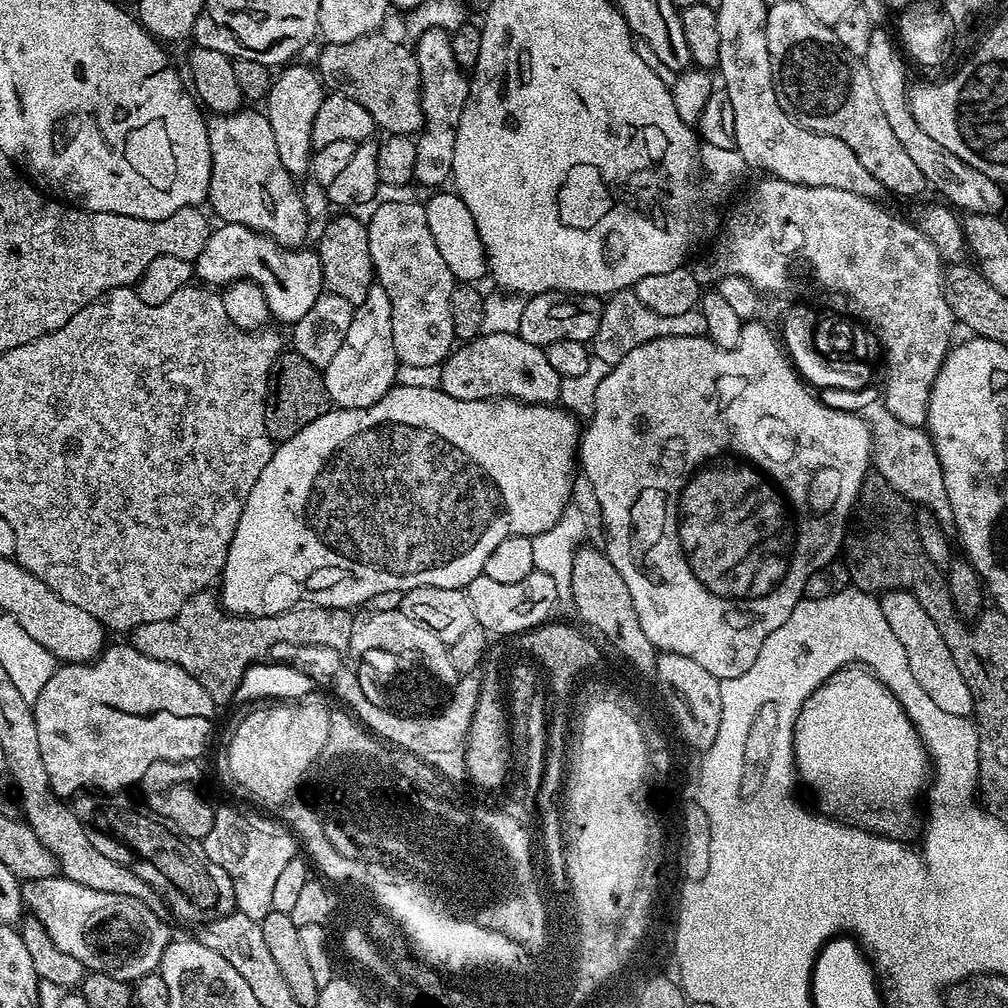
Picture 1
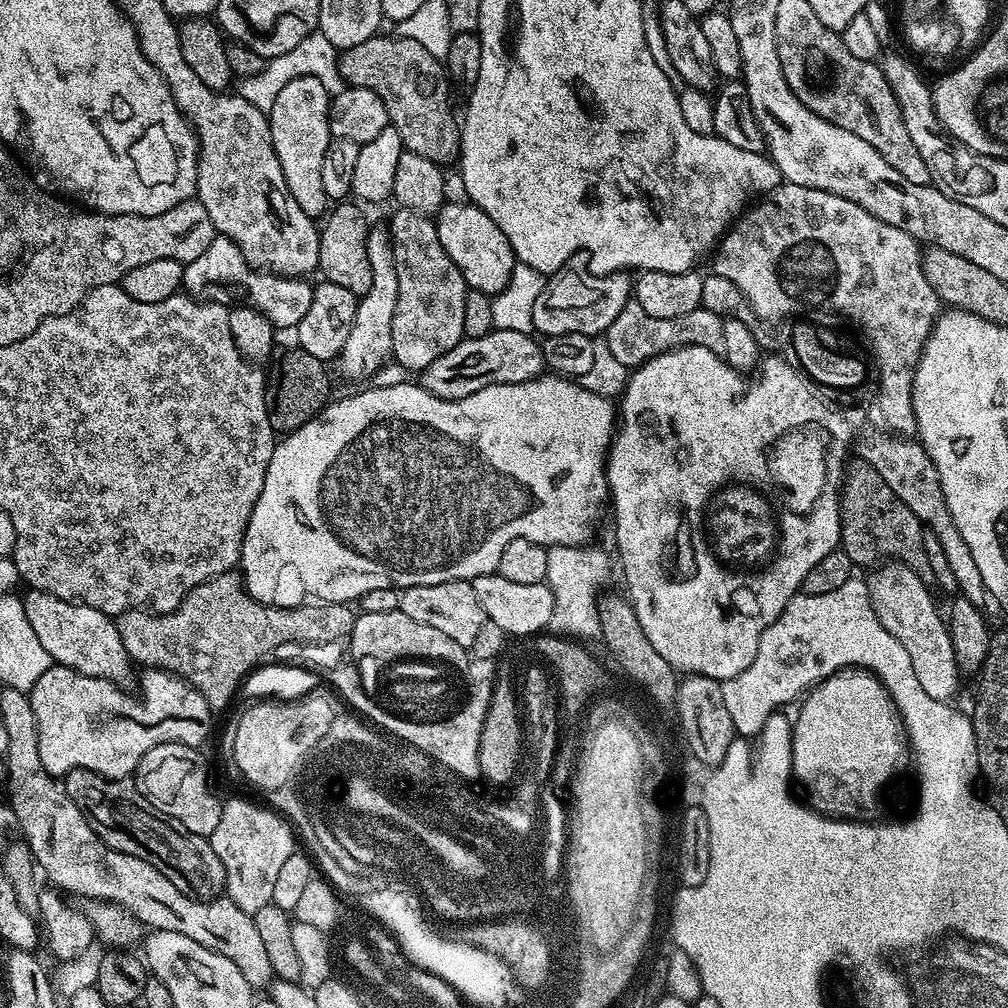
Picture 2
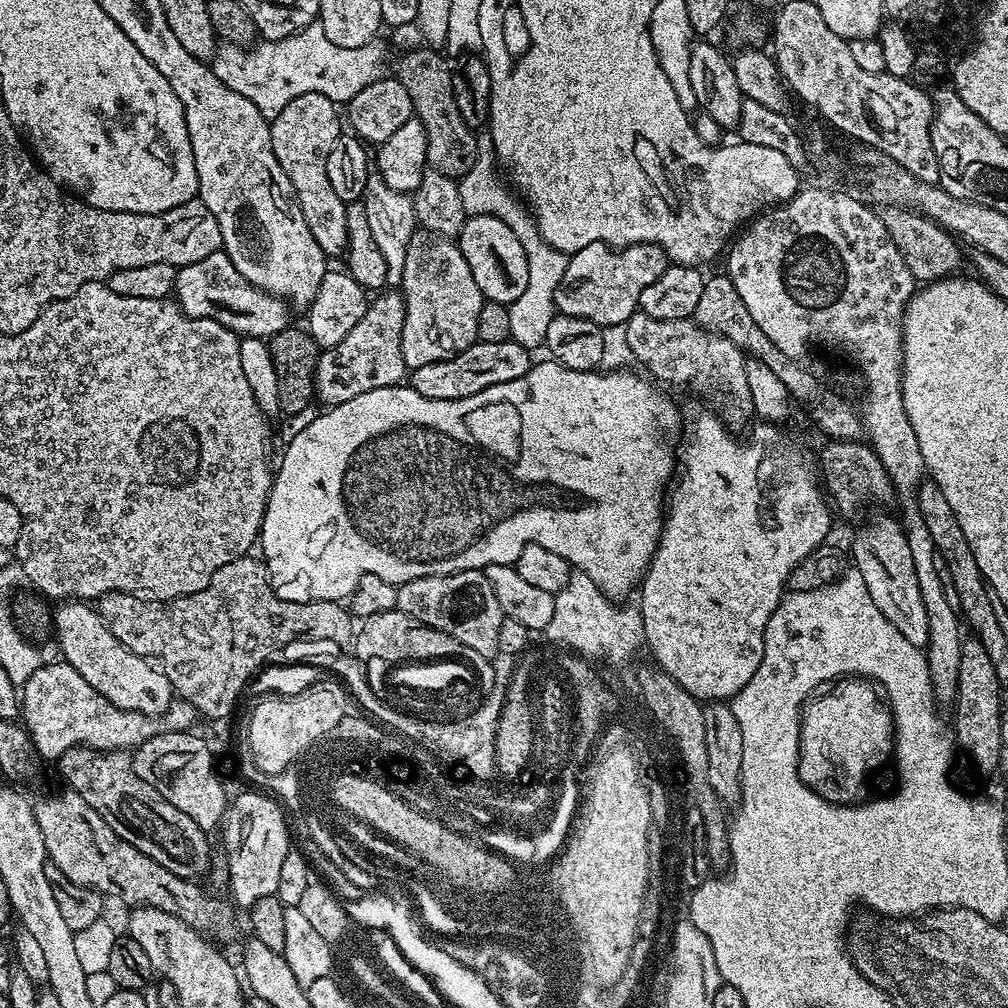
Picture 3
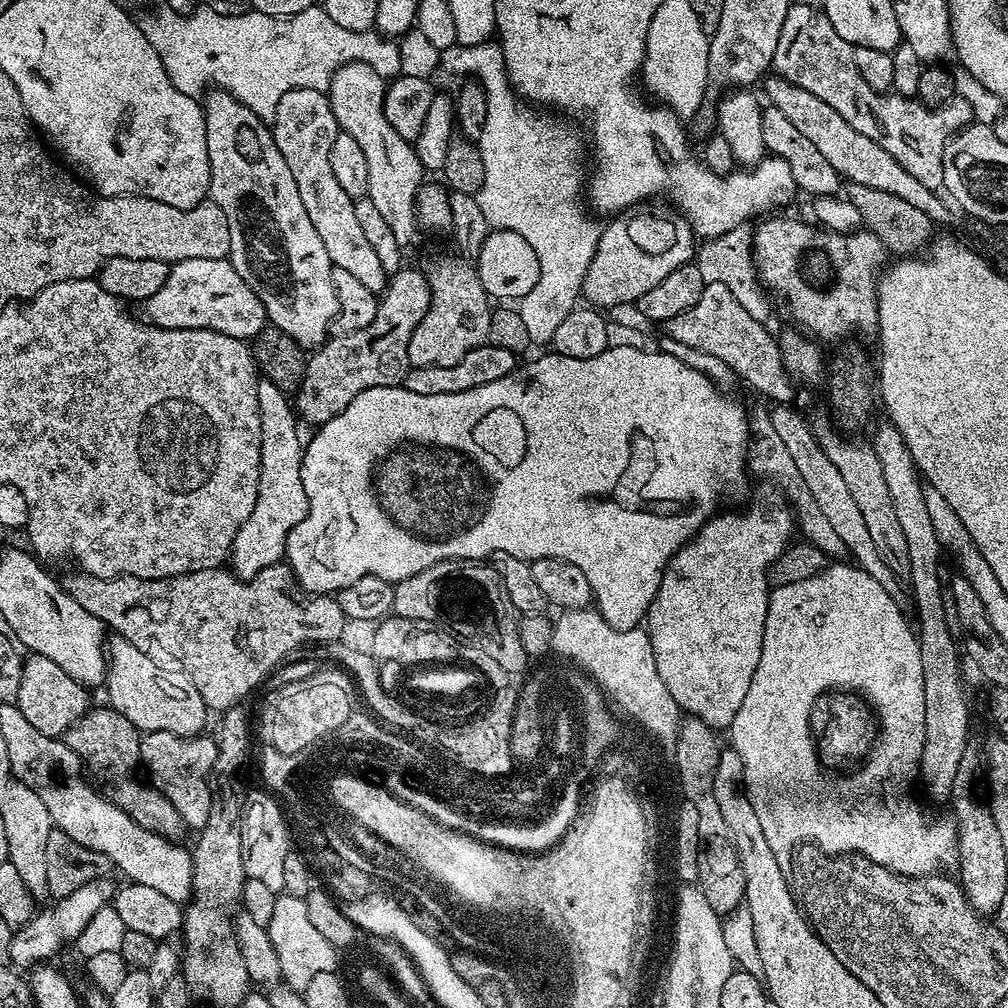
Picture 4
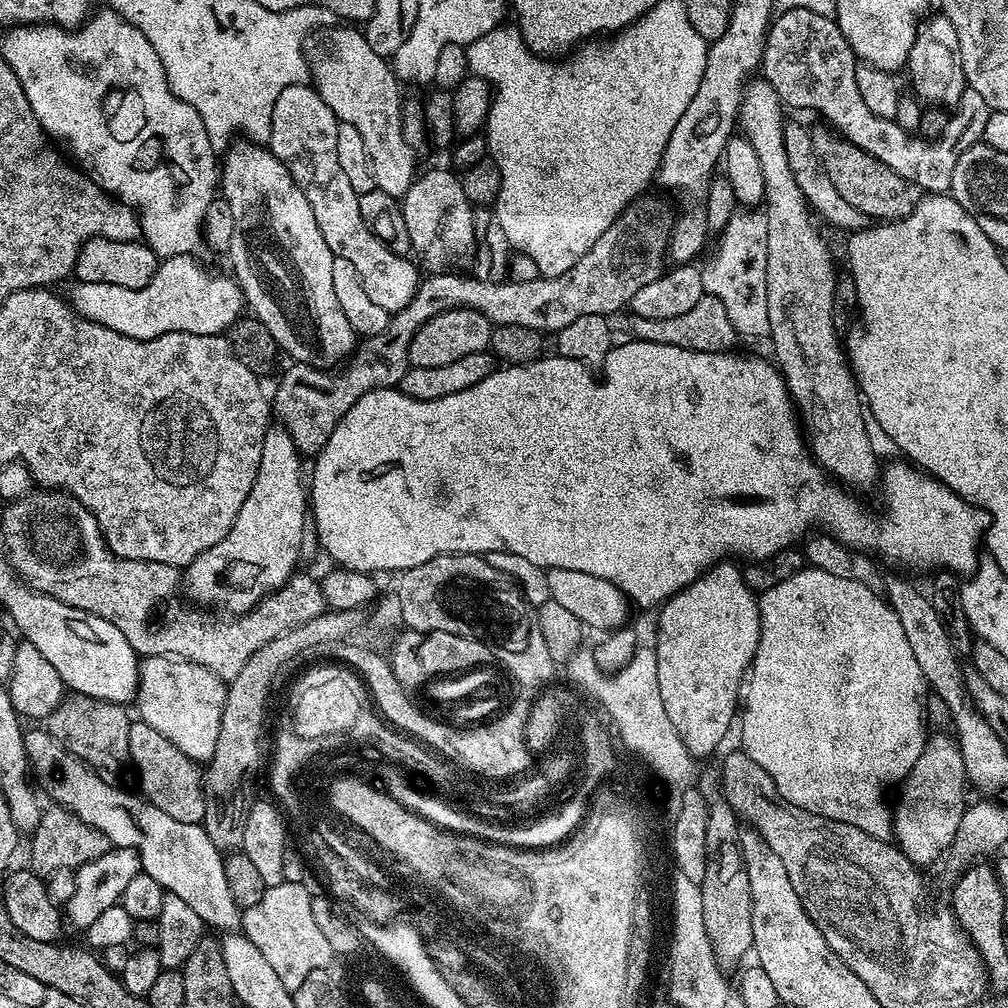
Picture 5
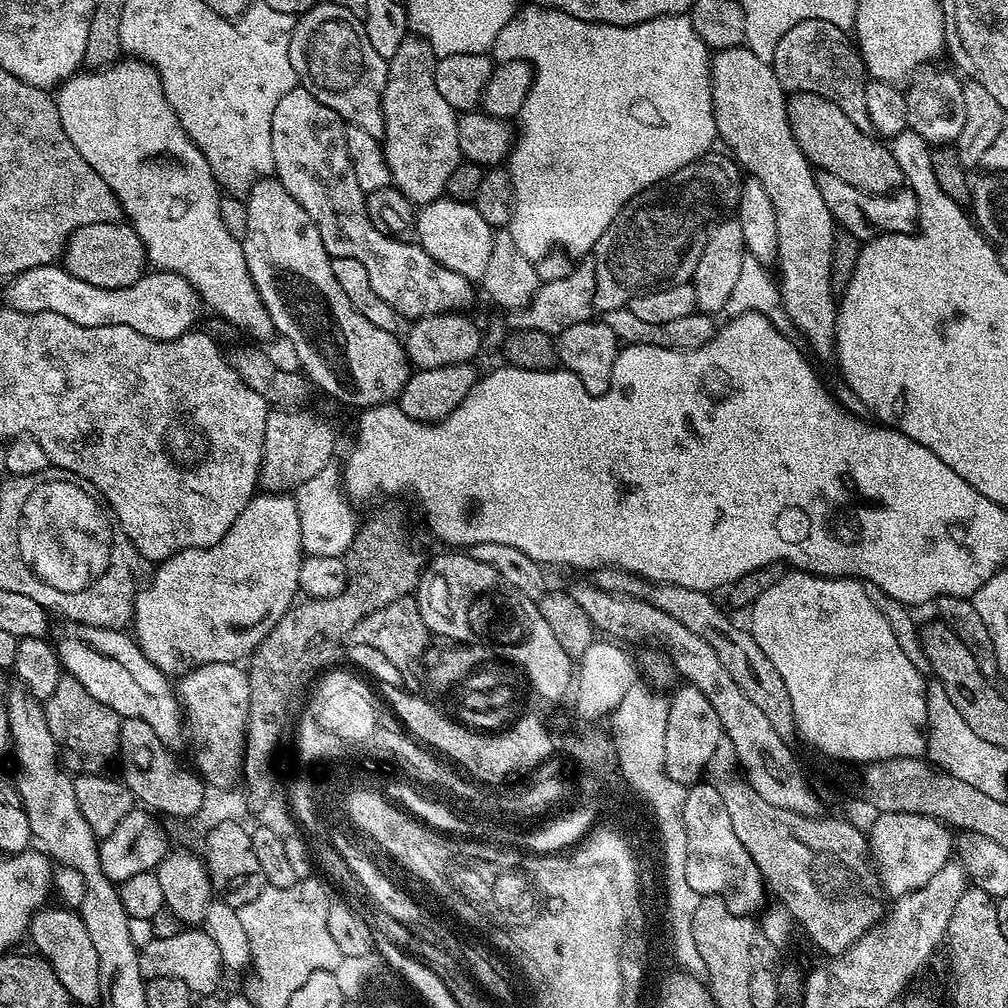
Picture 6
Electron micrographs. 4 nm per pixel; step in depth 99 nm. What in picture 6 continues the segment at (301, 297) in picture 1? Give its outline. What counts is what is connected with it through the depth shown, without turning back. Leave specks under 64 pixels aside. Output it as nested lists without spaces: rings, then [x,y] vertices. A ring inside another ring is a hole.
[[[47,264],[17,273],[8,286],[7,307],[17,308],[19,312],[53,312],[62,314],[62,318],[70,318],[70,322],[78,322],[82,326],[121,324],[138,330],[138,334],[148,336],[151,340],[173,340],[189,331],[195,325],[192,323],[196,320],[196,311],[202,308],[200,297],[184,276],[159,270],[149,271],[128,288],[99,288],[90,286],[90,282],[82,282],[82,278],[74,278],[63,266]]]

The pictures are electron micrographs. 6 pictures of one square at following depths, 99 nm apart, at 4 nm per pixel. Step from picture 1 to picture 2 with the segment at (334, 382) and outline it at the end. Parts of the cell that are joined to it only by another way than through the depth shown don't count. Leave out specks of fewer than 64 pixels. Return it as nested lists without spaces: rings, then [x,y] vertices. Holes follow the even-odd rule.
[[[383,227],[369,231],[366,254],[370,254],[370,290],[357,299],[354,326],[350,326],[350,338],[346,338],[346,346],[342,346],[338,357],[341,374],[352,380],[368,380],[384,363],[389,363],[394,310],[398,307],[398,270],[394,270],[392,242]]]

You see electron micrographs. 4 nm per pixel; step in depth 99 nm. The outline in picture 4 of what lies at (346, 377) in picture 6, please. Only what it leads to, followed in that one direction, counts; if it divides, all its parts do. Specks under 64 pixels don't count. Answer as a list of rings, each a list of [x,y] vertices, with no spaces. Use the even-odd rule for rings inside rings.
[[[212,90],[207,93],[207,96],[208,101],[205,99],[202,107],[204,109],[206,150],[208,151],[208,161],[210,162],[208,196],[218,206],[222,206],[223,213],[226,214],[226,220],[230,225],[229,260],[238,271],[239,277],[250,286],[251,290],[262,302],[267,321],[273,327],[282,330],[301,348],[315,350],[329,339],[330,331],[328,332],[328,327],[334,324],[340,310],[337,292],[334,290],[334,282],[332,281],[334,265],[330,254],[326,254],[326,246],[322,242],[322,237],[318,234],[318,230],[314,230],[314,222],[310,222],[310,214],[306,214],[306,206],[302,206],[302,194],[298,194],[298,185],[294,182],[294,174],[290,174],[290,166],[286,166],[286,158],[282,158],[282,150],[278,150],[278,146],[274,142],[271,127],[265,121],[259,120],[245,104],[238,102],[228,92]]]

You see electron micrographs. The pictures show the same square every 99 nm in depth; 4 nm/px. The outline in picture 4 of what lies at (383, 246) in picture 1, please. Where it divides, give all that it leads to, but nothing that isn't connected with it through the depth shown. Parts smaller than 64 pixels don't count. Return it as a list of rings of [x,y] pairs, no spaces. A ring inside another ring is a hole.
[[[428,256],[422,263],[422,271],[432,285],[433,294],[426,318],[418,322],[418,330],[414,330],[410,338],[409,365],[414,368],[454,366],[454,362],[466,358],[470,350],[488,343],[493,305],[475,267],[460,256]]]

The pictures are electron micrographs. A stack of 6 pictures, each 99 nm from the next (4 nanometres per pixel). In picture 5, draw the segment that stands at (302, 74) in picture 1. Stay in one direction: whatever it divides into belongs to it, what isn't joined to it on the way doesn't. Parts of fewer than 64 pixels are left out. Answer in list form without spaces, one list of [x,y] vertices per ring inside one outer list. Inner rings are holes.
[[[307,83],[295,84],[294,86],[286,86],[286,90],[282,90],[282,94],[278,94],[278,102],[274,102],[274,118],[272,119],[272,129],[270,130],[270,138],[268,139],[267,147],[272,153],[279,158],[286,166],[286,170],[290,170],[290,174],[294,178],[294,182],[302,190],[302,194],[306,194],[306,202],[310,202],[310,210],[314,210],[314,219],[318,222],[318,230],[322,230],[322,238],[326,238],[326,246],[330,246],[333,256],[341,256],[346,258],[354,266],[354,270],[358,270],[358,274],[362,278],[362,286],[366,286],[366,290],[370,294],[371,300],[382,306],[382,310],[386,310],[389,314],[402,310],[416,294],[416,289],[419,288],[422,279],[421,273],[416,273],[416,268],[411,264],[411,259],[408,256],[400,256],[396,252],[391,252],[386,244],[378,239],[368,229],[368,224],[362,218],[362,210],[360,209],[360,195],[354,190],[354,186],[350,186],[350,182],[346,178],[346,173],[342,171],[342,165],[338,163],[338,126],[340,121],[330,110],[330,106],[326,106],[326,102],[316,92],[315,88]]]

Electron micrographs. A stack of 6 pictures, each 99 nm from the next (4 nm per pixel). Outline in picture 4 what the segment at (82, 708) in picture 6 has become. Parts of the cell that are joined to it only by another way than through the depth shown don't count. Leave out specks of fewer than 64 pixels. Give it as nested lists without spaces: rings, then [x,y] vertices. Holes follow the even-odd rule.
[[[111,706],[103,707],[89,707],[84,715],[79,716],[64,733],[62,737],[64,744],[70,746],[70,750],[74,750],[74,754],[78,754],[81,765],[87,771],[89,768],[102,783],[108,784],[112,780],[110,799],[113,804],[125,810],[140,808],[141,816],[138,816],[138,823],[141,826],[149,828],[152,832],[157,832],[159,836],[180,838],[176,836],[186,832],[185,822],[178,814],[178,810],[174,810],[174,806],[170,806],[170,802],[164,795],[155,790],[149,791],[147,787],[145,787],[146,789],[136,789],[122,773],[116,772],[116,768],[128,768],[131,764],[134,766],[140,764],[140,737],[142,733],[125,716],[115,712]]]

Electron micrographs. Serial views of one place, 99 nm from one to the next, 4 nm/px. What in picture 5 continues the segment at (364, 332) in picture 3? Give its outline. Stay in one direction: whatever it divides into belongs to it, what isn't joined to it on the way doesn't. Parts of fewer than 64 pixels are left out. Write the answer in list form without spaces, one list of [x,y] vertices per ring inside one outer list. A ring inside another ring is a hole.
[[[610,226],[566,274],[552,279],[537,278],[530,282],[494,283],[489,278],[479,280],[476,276],[455,276],[457,273],[452,270],[429,275],[427,278],[421,279],[420,286],[416,289],[416,294],[408,305],[389,315],[386,330],[382,330],[382,334],[367,337],[359,345],[347,363],[349,366],[345,372],[331,376],[334,374],[328,370],[312,368],[310,365],[295,362],[289,363],[289,368],[285,370],[284,377],[281,378],[280,385],[276,388],[276,397],[273,395],[270,400],[275,419],[276,416],[280,419],[277,421],[288,432],[297,452],[319,454],[326,446],[330,434],[334,434],[338,422],[344,419],[346,410],[350,410],[354,406],[354,402],[358,402],[358,398],[362,398],[362,394],[373,392],[379,388],[395,388],[399,385],[400,379],[408,373],[410,367],[408,362],[410,342],[414,342],[414,334],[418,334],[420,327],[430,318],[455,308],[465,308],[481,312],[494,326],[501,324],[526,326],[543,334],[555,334],[561,332],[566,326],[570,326],[575,319],[584,317],[586,314],[596,313],[603,316],[618,311],[622,306],[621,282],[624,282],[627,264],[624,237]]]

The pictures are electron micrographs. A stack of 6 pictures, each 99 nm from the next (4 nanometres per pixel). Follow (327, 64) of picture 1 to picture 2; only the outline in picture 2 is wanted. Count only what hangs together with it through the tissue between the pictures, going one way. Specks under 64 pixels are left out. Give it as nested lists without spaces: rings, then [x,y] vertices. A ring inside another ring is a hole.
[[[395,34],[384,35],[374,35],[358,46],[343,49],[338,56],[340,76],[345,85],[374,90],[374,94],[382,98],[388,111],[388,123],[397,128],[403,147],[407,151],[422,158],[430,158],[430,162],[441,166],[455,165],[460,158],[460,124],[457,117],[456,120],[452,117],[452,108],[448,105],[450,80],[446,75],[445,65],[436,59],[434,54],[430,54],[425,46],[420,46],[410,38],[402,38]]]

